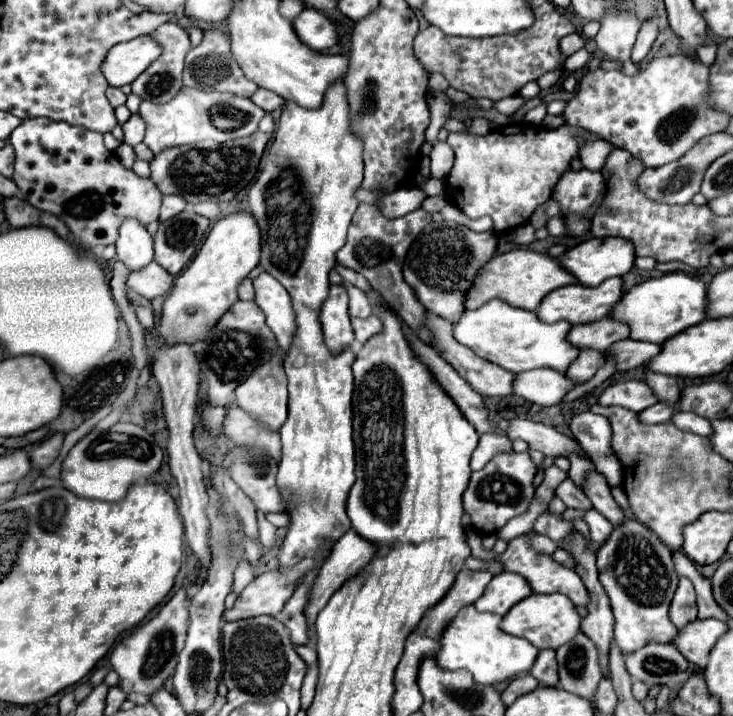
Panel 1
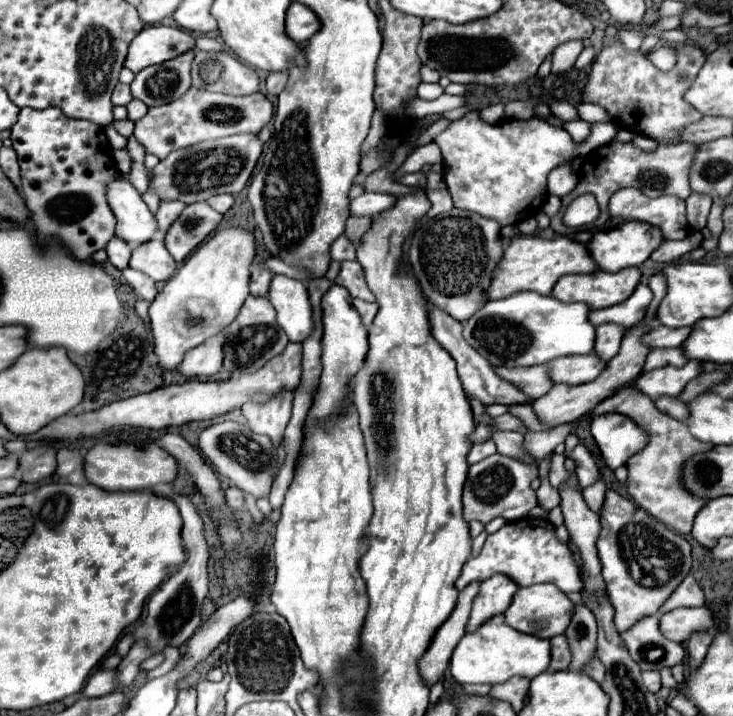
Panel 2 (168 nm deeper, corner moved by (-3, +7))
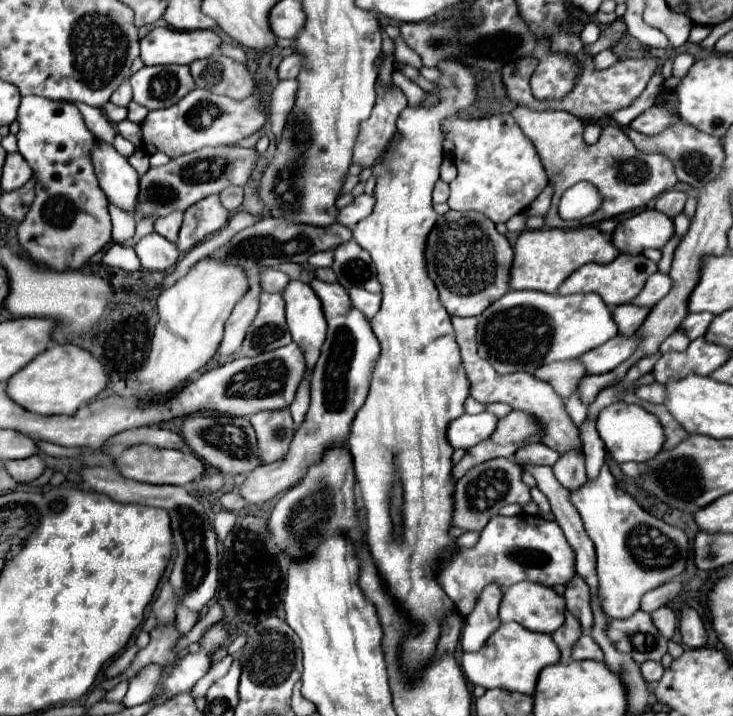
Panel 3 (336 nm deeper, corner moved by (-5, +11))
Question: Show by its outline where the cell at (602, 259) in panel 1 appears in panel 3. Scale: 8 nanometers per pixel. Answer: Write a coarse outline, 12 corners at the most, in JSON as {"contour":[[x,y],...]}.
{"contour":[[646,209],[618,223],[612,243],[620,253],[662,249],[672,219]]}

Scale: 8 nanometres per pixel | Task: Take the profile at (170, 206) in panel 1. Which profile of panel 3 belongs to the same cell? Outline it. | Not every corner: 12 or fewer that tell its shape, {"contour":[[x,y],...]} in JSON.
{"contour":[[182,213],[158,217],[154,231],[176,241],[182,225]]}

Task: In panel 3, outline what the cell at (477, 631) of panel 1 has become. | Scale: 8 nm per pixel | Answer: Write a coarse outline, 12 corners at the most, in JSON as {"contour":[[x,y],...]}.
{"contour":[[502,623],[462,673],[484,689],[534,693],[560,661],[548,633]]}

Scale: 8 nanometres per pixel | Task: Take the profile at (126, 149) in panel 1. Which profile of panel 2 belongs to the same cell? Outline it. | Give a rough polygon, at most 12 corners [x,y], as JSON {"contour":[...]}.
{"contour":[[126,148],[114,150],[112,157],[121,173],[130,172],[132,159]]}

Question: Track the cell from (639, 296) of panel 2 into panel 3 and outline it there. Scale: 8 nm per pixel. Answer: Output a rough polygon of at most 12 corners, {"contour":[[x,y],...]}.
{"contour":[[654,273],[630,303],[652,307],[670,291],[672,279]]}

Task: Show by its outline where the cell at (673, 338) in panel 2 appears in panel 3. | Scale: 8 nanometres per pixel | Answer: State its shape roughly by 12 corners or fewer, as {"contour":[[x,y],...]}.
{"contour":[[712,313],[684,317],[680,329],[690,341],[706,333]]}

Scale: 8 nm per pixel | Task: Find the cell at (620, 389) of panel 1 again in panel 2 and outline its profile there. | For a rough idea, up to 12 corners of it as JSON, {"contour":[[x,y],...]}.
{"contour":[[702,361],[642,373],[634,385],[652,399],[678,397]]}

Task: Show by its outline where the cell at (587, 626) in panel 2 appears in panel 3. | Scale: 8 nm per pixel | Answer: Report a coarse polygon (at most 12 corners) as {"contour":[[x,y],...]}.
{"contour":[[578,575],[566,585],[568,611],[582,629],[594,623],[588,585]]}

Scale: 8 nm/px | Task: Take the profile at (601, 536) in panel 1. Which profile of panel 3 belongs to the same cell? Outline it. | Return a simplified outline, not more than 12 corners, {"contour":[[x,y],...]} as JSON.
{"contour":[[580,425],[588,479],[604,465],[604,443],[596,425]]}

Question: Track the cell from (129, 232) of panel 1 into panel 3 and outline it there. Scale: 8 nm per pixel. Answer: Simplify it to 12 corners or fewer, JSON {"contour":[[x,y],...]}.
{"contour":[[96,141],[100,189],[136,213],[140,177],[112,145]]}

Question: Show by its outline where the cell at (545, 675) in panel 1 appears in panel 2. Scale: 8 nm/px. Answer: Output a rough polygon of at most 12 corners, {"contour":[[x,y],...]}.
{"contour":[[566,635],[552,643],[550,671],[568,669],[572,661]]}

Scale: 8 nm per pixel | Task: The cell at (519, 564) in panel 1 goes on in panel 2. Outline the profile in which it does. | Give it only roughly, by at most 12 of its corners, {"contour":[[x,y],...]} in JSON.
{"contour":[[510,521],[488,535],[454,585],[496,573],[520,587],[582,589],[580,571],[554,525]]}

